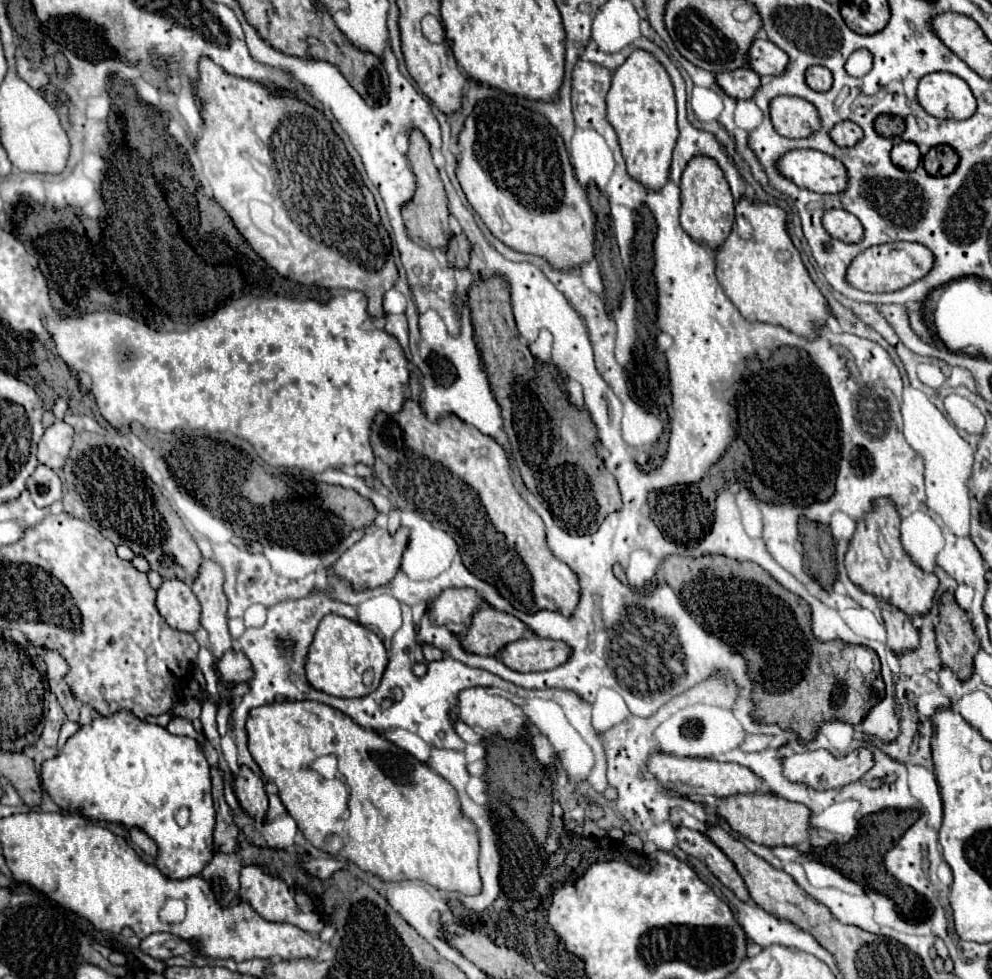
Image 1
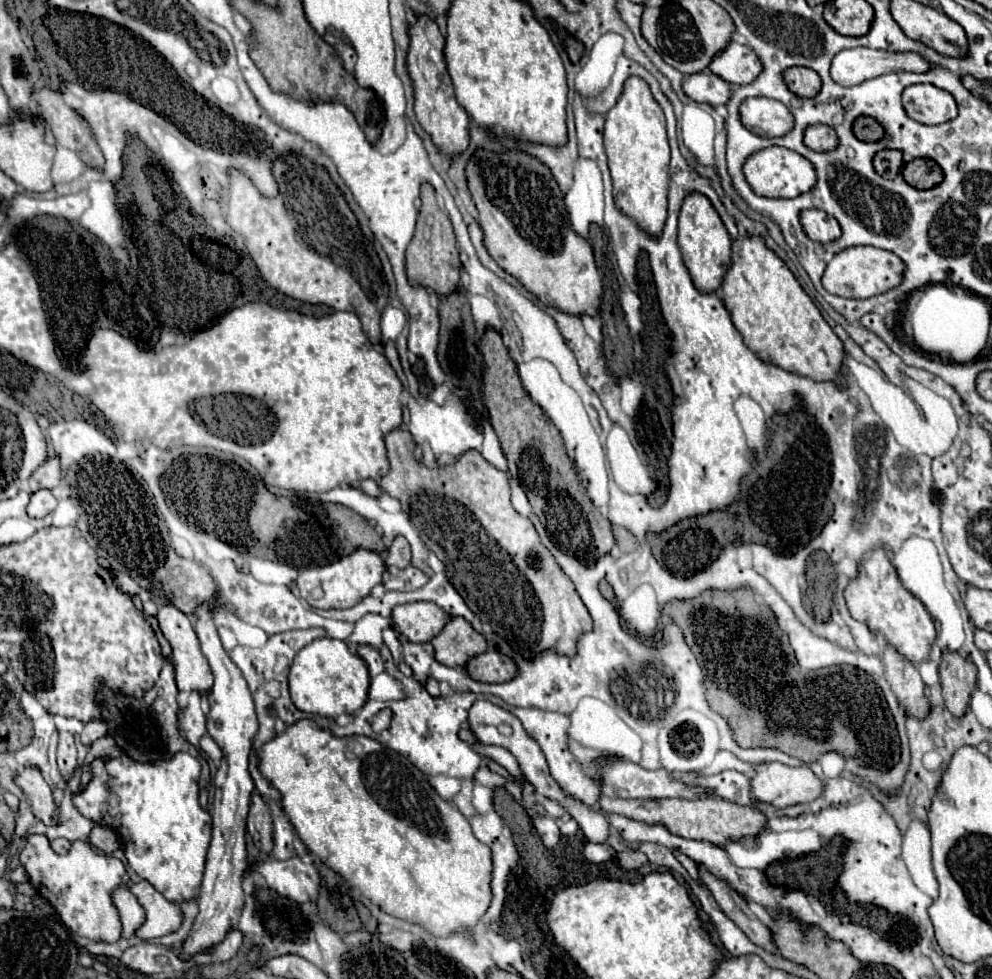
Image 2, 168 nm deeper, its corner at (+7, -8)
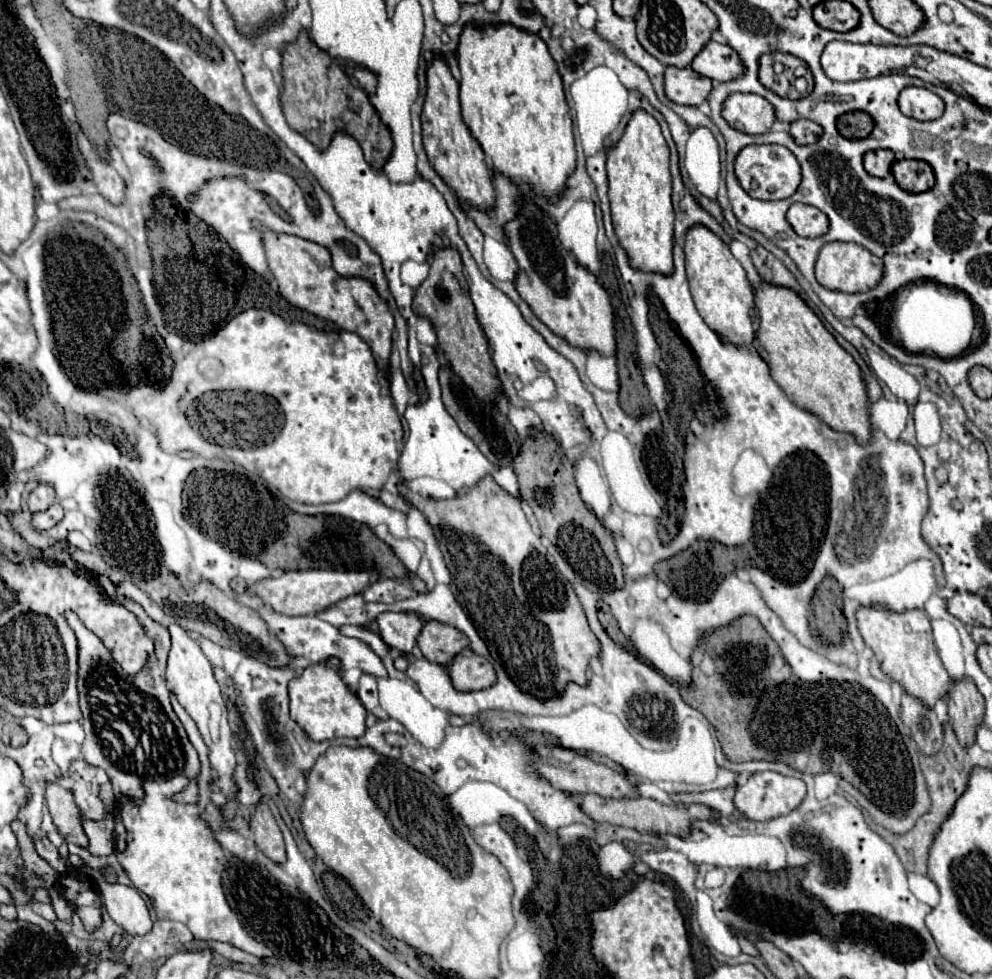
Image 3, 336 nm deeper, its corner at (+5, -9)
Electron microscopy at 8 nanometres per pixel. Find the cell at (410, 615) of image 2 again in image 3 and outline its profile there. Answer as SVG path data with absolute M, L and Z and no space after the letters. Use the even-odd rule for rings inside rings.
M380 613L376 617L382 641L398 653L410 653L416 645L416 637L424 625L424 619L416 613Z

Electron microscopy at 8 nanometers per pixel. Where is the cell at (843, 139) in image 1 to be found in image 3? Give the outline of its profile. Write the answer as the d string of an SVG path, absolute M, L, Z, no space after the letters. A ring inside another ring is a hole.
M798 119L798 121L792 121L790 135L798 145L810 145L818 141L818 137L822 135L822 127L810 119Z

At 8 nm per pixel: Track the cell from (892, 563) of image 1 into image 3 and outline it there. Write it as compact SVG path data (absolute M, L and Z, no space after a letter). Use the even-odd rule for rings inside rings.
M860 607L856 613L858 619L858 629L862 633L864 643L874 651L882 671L900 683L900 687L916 697L926 709L934 709L936 701L946 699L952 679L948 677L934 639L932 639L932 627L930 619L922 609L914 611L904 611L904 613L890 613L882 607Z

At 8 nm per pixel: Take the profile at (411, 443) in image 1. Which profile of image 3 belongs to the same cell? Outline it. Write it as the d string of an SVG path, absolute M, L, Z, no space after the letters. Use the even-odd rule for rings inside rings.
M484 477L470 489L470 493L456 495L448 501L434 501L416 495L408 491L404 483L400 483L398 489L400 495L404 495L412 507L420 509L432 525L446 565L452 573L452 581L458 589L462 609L468 613L476 631L488 645L490 655L504 667L512 683L522 693L532 693L540 701L560 697L568 683L586 685L586 671L590 667L590 659L600 653L600 643L588 627L584 609L572 585L558 573L556 565L548 559L548 551L542 545L540 535L536 535L526 521L520 501L502 491L492 477Z

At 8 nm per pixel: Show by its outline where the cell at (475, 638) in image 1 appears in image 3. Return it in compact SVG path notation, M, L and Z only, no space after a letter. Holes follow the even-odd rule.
M426 621L416 643L428 661L444 667L454 659L456 653L468 647L468 639L464 633L438 621Z

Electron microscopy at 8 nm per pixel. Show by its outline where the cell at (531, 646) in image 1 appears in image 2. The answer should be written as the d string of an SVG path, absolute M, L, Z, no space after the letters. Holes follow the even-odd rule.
M490 648L488 652L472 658L466 670L472 678L480 682L506 682L514 678L514 672L518 672L518 666L512 658L500 654L496 648Z

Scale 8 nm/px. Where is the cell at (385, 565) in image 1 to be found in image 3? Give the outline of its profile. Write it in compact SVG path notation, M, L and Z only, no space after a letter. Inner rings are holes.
M308 569L308 571L284 571L280 577L268 577L248 587L252 595L270 605L282 615L310 615L328 609L330 605L362 593L370 583L370 571L334 571L334 569Z

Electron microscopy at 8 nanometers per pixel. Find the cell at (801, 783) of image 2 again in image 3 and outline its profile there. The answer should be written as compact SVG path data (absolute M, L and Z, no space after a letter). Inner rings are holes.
M764 771L764 773L754 773L746 781L746 785L736 789L734 805L750 821L768 821L768 819L788 815L790 811L794 811L802 803L804 795L806 795L804 781L794 779L794 777L784 777L784 775L772 773L772 771Z

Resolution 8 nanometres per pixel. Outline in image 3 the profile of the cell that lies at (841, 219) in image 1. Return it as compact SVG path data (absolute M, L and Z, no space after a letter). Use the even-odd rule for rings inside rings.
M792 203L786 211L786 219L792 229L802 237L820 237L828 231L828 217L812 205Z

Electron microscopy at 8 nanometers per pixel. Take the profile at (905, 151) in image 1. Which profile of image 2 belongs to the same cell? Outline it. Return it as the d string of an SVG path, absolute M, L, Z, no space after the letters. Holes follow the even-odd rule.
M882 150L874 156L874 168L884 178L896 178L902 170L902 152L900 150Z

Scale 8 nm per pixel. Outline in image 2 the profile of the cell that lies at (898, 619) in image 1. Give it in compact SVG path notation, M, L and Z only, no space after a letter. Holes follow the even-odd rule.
M886 640L882 642L882 664L888 684L892 686L898 702L918 718L924 718L930 710L928 698L924 696L924 682L920 678L918 666L910 660L902 660Z

